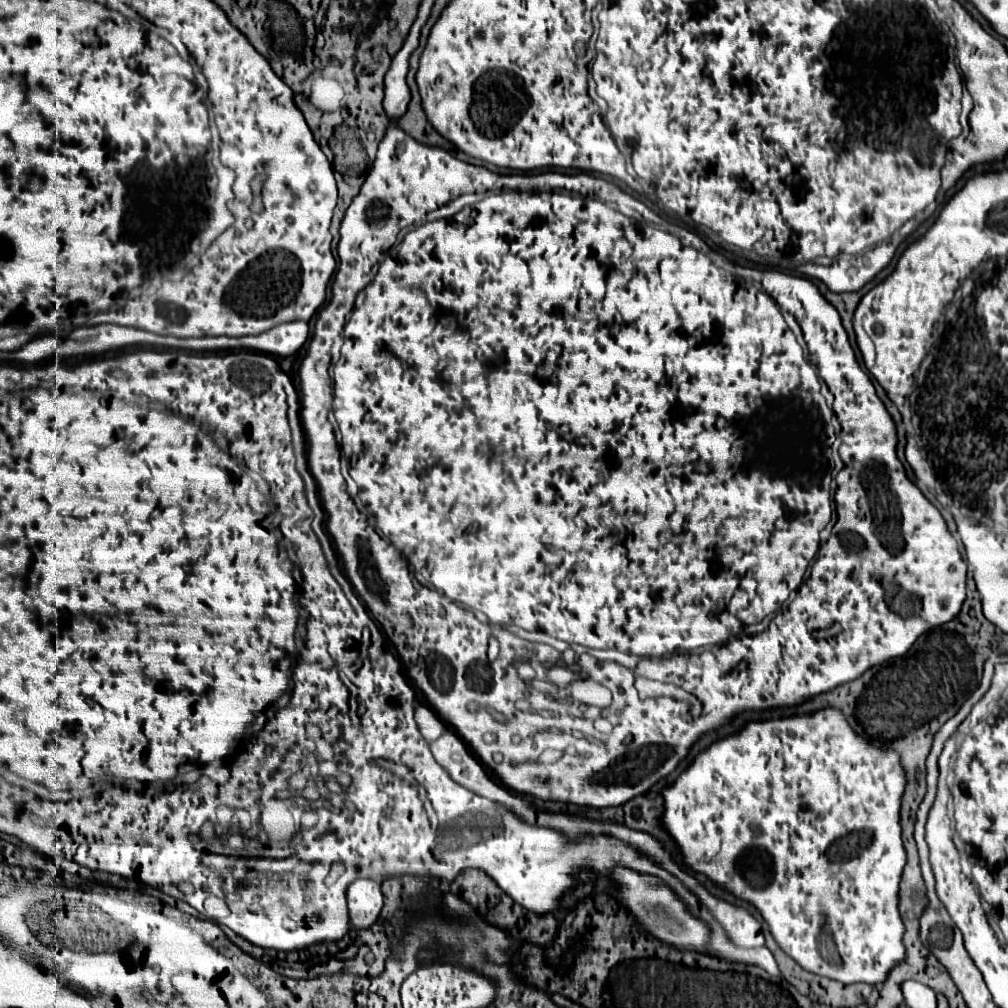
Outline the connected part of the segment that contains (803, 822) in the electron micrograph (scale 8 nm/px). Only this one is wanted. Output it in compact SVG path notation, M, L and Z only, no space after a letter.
M824 709L814 715L770 719L762 723L748 723L740 733L726 737L704 753L700 753L694 763L678 777L678 781L662 791L664 795L664 817L662 823L666 831L676 839L684 863L696 871L704 873L708 879L716 881L720 887L728 889L734 897L750 901L760 909L762 917L770 925L770 931L780 945L780 949L790 955L802 969L836 979L842 983L880 983L886 979L888 971L904 959L902 933L904 925L898 913L898 883L902 867L906 865L906 851L902 845L900 831L900 797L904 793L906 777L900 759L894 751L882 751L872 747L868 741L860 739L844 715L836 709Z

